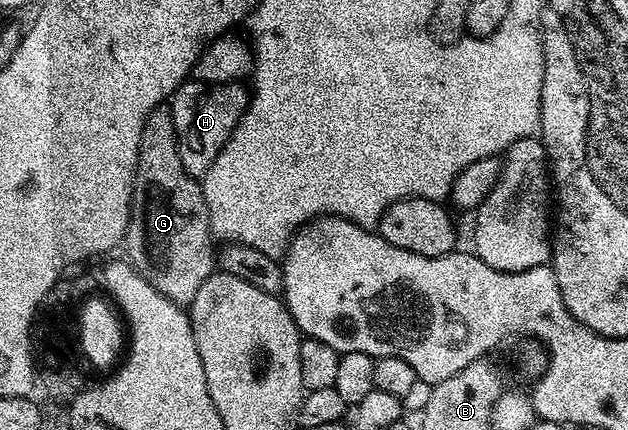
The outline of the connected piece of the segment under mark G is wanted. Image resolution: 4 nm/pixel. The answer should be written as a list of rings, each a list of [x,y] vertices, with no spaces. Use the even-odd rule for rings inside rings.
[[[160,104],[150,112],[148,119],[144,119],[144,127],[140,131],[138,166],[134,172],[134,198],[130,204],[130,222],[124,238],[125,256],[134,270],[148,283],[152,283],[152,287],[159,289],[176,304],[186,307],[194,300],[196,291],[200,291],[200,283],[216,272],[216,245],[213,243],[210,216],[199,178],[184,171],[184,163],[180,163],[172,111],[169,104]]]

